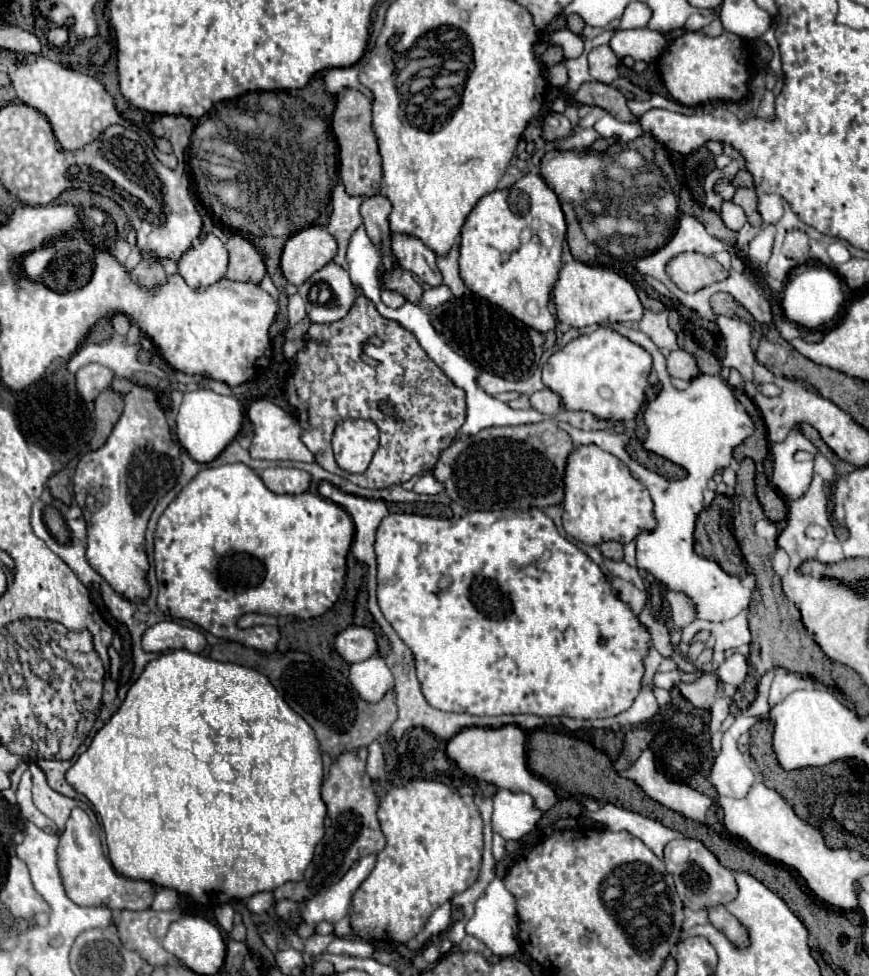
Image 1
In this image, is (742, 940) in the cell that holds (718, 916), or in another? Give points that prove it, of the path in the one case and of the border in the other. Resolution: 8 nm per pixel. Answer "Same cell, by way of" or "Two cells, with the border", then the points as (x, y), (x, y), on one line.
Same cell, by way of (731, 927)

